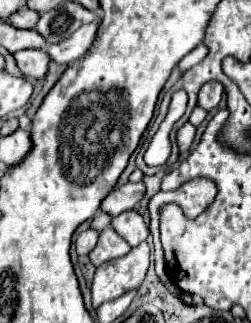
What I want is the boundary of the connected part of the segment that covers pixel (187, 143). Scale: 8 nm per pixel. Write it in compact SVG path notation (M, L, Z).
M186 122L186 124L178 130L178 146L180 146L180 152L182 152L182 154L190 150L190 146L192 146L192 142L194 142L194 134L196 134L196 128L194 128L190 122Z

